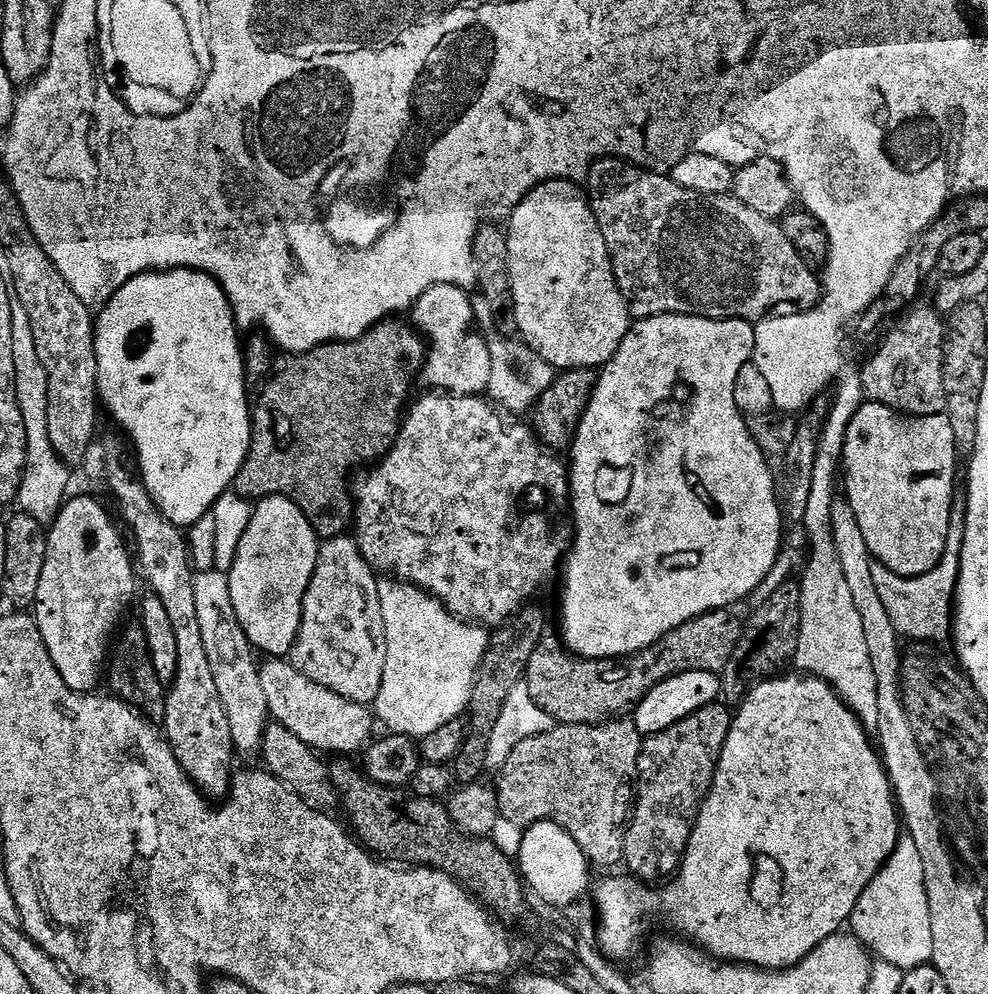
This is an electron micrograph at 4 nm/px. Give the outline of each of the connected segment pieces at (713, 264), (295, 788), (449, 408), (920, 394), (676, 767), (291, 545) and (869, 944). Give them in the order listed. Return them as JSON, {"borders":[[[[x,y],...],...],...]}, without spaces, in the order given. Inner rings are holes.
{"borders":[[[[601,158],[588,171],[587,184],[588,204],[602,230],[602,238],[606,238],[606,250],[612,259],[614,278],[628,301],[628,311],[633,321],[649,320],[655,316],[697,316],[707,320],[759,322],[765,317],[761,312],[752,312],[752,288],[758,290],[758,296],[766,296],[760,292],[768,292],[770,306],[766,310],[766,318],[777,314],[796,316],[799,312],[808,312],[819,305],[822,299],[822,280],[817,273],[816,276],[812,273],[813,265],[801,256],[790,238],[786,238],[783,227],[777,221],[758,214],[758,210],[750,210],[750,206],[738,202],[735,195],[729,194],[728,202],[734,202],[732,208],[740,222],[746,222],[746,226],[752,230],[766,230],[768,226],[766,236],[772,244],[772,248],[764,250],[764,254],[770,254],[768,260],[754,260],[754,256],[744,258],[744,254],[742,258],[738,258],[738,252],[724,244],[714,244],[714,248],[710,244],[708,250],[708,244],[704,244],[708,242],[708,238],[680,232],[676,230],[676,226],[668,226],[668,212],[672,210],[672,190],[678,190],[678,198],[682,196],[678,182],[674,182],[671,175],[645,170],[619,158]]],[[[275,722],[269,723],[264,732],[260,756],[264,758],[265,769],[306,802],[310,809],[324,815],[331,815],[336,808],[339,809],[339,793],[332,784],[329,765],[322,762],[323,757],[315,749],[286,727]]],[[[428,394],[432,396],[424,396],[416,405],[411,405],[410,411],[407,413],[406,419],[403,421],[400,435],[397,436],[395,444],[392,445],[392,451],[387,456],[383,457],[375,465],[376,468],[368,476],[368,481],[365,482],[361,488],[357,487],[354,492],[354,539],[356,545],[360,548],[360,553],[368,559],[368,563],[372,565],[373,569],[380,574],[391,574],[395,579],[403,580],[406,584],[414,584],[417,588],[423,588],[424,591],[435,596],[437,600],[443,602],[444,607],[454,616],[460,617],[465,622],[475,622],[480,626],[499,626],[507,624],[521,608],[529,603],[531,596],[539,594],[543,588],[548,588],[552,583],[557,583],[558,573],[561,571],[562,565],[572,547],[574,539],[574,521],[570,515],[570,472],[564,464],[560,461],[559,455],[553,454],[549,449],[545,448],[539,440],[536,439],[536,433],[527,423],[524,424],[523,419],[517,418],[512,414],[505,414],[499,407],[493,406],[487,399],[478,396],[453,396],[451,394]]],[[[934,307],[914,308],[907,313],[909,316],[901,322],[900,328],[894,329],[881,342],[876,357],[865,366],[864,392],[868,395],[865,397],[871,403],[881,404],[892,408],[895,412],[903,412],[910,416],[939,416],[947,413],[948,410],[946,378],[944,377],[944,346],[943,343],[940,343],[946,336],[946,324]]],[[[724,702],[708,704],[702,710],[682,718],[674,726],[662,730],[653,736],[643,737],[638,758],[638,775],[636,776],[636,798],[630,813],[627,829],[624,833],[623,863],[633,877],[641,882],[675,877],[680,871],[680,861],[692,837],[692,827],[700,813],[700,806],[708,797],[712,788],[716,767],[726,738],[732,729],[733,709],[728,709]]],[[[268,496],[255,505],[250,526],[246,526],[242,542],[238,542],[234,566],[226,574],[230,582],[230,602],[234,602],[234,614],[238,614],[238,622],[253,649],[260,654],[265,652],[265,657],[287,657],[296,644],[304,613],[304,595],[320,556],[320,544],[316,535],[317,529],[310,526],[310,522],[294,502],[290,502],[285,496]]],[[[901,835],[891,858],[878,870],[870,886],[862,890],[862,898],[858,898],[852,911],[850,932],[877,961],[885,960],[905,970],[921,968],[931,961],[934,954],[934,934],[930,934],[930,906],[922,874],[922,857],[918,855],[918,846],[914,846],[914,838]]]]}

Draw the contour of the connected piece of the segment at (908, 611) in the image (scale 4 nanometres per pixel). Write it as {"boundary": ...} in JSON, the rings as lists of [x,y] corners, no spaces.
{"boundary":[[[941,562],[937,564],[934,570],[930,570],[926,574],[922,574],[921,576],[910,576],[908,577],[907,582],[902,584],[902,582],[896,582],[896,590],[898,590],[898,598],[908,598],[908,596],[904,596],[904,594],[908,594],[908,581],[912,583],[912,600],[882,600],[882,606],[886,606],[886,614],[890,614],[892,616],[892,621],[894,622],[894,626],[896,627],[896,632],[903,638],[905,641],[908,640],[944,640],[953,635],[954,632],[954,601],[956,598],[956,584],[960,581],[960,566],[959,563],[952,562],[952,564],[948,564],[949,562]]]}

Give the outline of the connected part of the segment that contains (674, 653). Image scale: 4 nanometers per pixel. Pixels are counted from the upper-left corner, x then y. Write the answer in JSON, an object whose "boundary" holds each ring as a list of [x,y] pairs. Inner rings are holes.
{"boundary":[[[728,610],[708,612],[678,626],[656,644],[618,660],[583,660],[574,656],[555,635],[545,635],[528,663],[530,698],[562,724],[606,724],[629,714],[662,682],[691,672],[723,673],[744,635],[744,624]]]}

